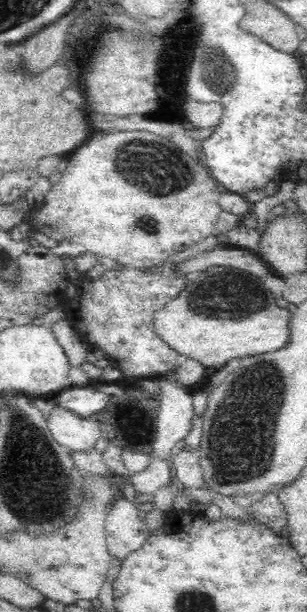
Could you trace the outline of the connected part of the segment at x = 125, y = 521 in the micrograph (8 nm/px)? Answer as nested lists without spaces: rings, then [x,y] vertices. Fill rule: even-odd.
[[[123,498],[110,509],[106,527],[111,554],[120,559],[137,550],[149,536],[147,524],[143,523],[136,504]]]

